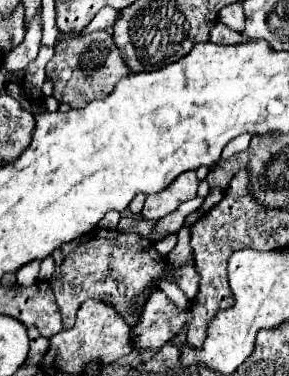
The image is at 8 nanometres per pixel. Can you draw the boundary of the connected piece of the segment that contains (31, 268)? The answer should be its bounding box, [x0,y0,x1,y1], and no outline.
[16,262,40,286]

